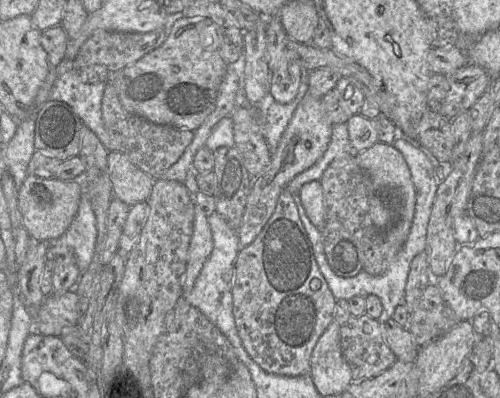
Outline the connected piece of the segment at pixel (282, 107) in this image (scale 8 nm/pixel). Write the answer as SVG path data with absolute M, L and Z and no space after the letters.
M303 70L301 83L294 100L287 104L274 102L265 113L265 125L262 127L262 131L271 151L271 157L278 147L282 134L293 117L297 106L308 93L308 89L308 73Z

